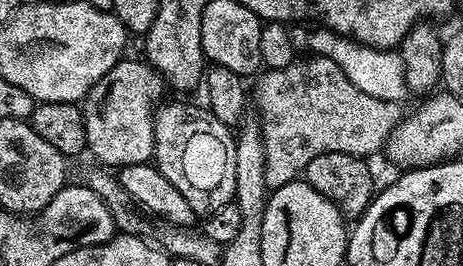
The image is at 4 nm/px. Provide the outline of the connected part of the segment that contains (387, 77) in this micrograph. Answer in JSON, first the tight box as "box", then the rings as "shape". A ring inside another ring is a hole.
{"box":[291,25,408,103],"shape":[[[296,25],[291,28],[291,32],[292,44],[296,46],[297,52],[321,55],[334,61],[334,65],[338,65],[338,69],[342,69],[349,81],[358,85],[358,89],[362,89],[362,93],[370,93],[370,97],[382,97],[395,103],[400,103],[403,95],[406,95],[408,86],[404,80],[404,66],[395,50],[365,47],[355,39],[348,39],[319,25]]]}

